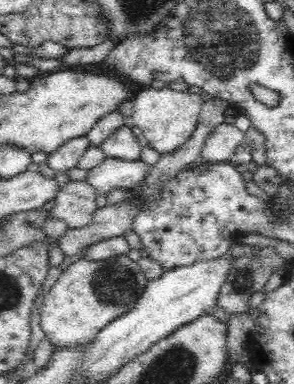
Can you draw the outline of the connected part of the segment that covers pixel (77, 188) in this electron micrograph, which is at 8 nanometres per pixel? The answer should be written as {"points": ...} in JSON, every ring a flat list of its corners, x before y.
{"points":[[87,180,70,181,52,199,51,218,64,222,68,228,85,227,93,217,98,192]]}

